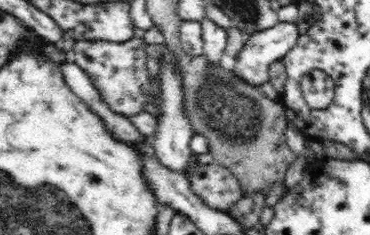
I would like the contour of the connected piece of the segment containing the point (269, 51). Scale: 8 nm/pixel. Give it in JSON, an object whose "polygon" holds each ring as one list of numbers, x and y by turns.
{"polygon":[[279,22,269,29,245,35,244,44,234,60,232,72,249,85,269,82,271,63,281,60,299,39,297,23]]}

